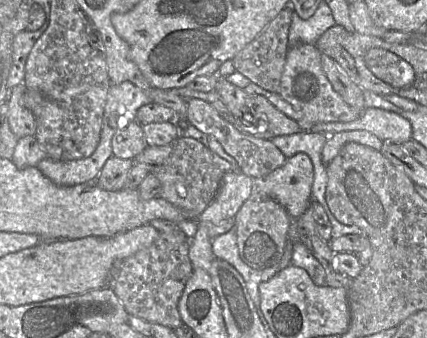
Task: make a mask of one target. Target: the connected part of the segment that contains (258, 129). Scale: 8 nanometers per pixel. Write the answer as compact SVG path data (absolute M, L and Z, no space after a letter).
M252 95L250 112L240 119L235 119L233 124L242 133L270 141L278 136L302 131L297 121L287 117L265 96L260 95Z

